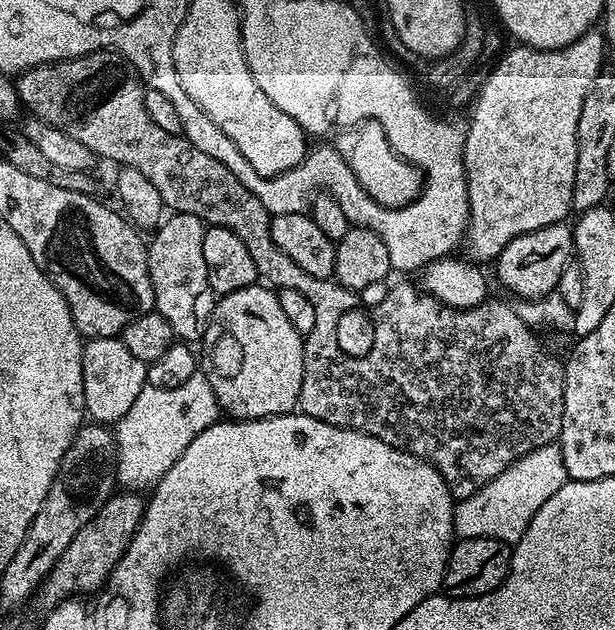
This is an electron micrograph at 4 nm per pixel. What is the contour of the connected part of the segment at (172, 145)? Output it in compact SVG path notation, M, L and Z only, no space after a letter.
M99 50L87 52L85 55L79 55L71 60L60 60L56 64L43 64L40 68L29 68L27 72L21 73L17 77L16 87L21 107L25 111L27 108L33 119L43 120L45 124L56 126L56 130L64 130L64 134L68 138L76 138L76 142L84 142L84 146L88 146L88 150L92 150L95 157L102 159L103 156L104 159L111 160L114 166L140 170L140 174L144 174L144 178L148 178L148 182L152 182L152 186L156 186L163 205L171 213L192 214L209 227L232 230L232 234L236 234L236 238L240 238L240 242L244 242L248 254L252 254L252 262L256 262L259 277L269 287L275 290L281 288L298 290L300 294L304 294L304 297L308 298L309 302L312 302L312 306L316 310L316 320L311 332L304 336L302 346L304 378L300 382L300 398L298 399L301 415L323 420L332 426L351 428L357 432L375 436L380 438L380 442L388 442L388 446L396 446L400 450L410 452L413 456L418 456L421 460L429 460L434 469L444 478L455 501L467 500L469 496L476 494L476 490L480 490L485 484L492 482L492 478L496 478L496 474L500 474L505 468L512 466L512 462L516 462L524 454L557 441L564 418L566 365L561 359L557 360L538 341L539 333L535 329L529 328L524 322L524 318L520 318L520 314L516 314L513 303L505 304L502 300L487 298L474 308L449 308L446 304L441 304L436 297L431 296L429 292L422 291L417 283L398 285L395 283L390 289L388 298L384 298L384 302L380 302L380 306L376 306L369 313L370 341L366 344L366 353L363 356L353 356L349 348L350 316L346 311L349 310L350 304L346 301L347 293L333 279L312 278L312 274L300 270L300 266L296 266L296 262L292 262L292 258L288 258L288 254L284 254L284 250L280 250L280 246L276 246L276 242L272 242L270 212L264 206L264 202L260 202L260 198L256 198L256 194L252 194L252 190L248 190L248 186L244 186L244 182L240 182L240 178L236 178L236 174L232 174L232 170L228 170L228 166L216 162L216 158L208 158L208 154L204 154L201 150L196 150L196 146L192 146L185 136L168 134L168 130L160 130L160 126L156 126L156 122L152 122L152 117L146 109L146 88L141 78L138 77L137 70L121 54L114 50Z

